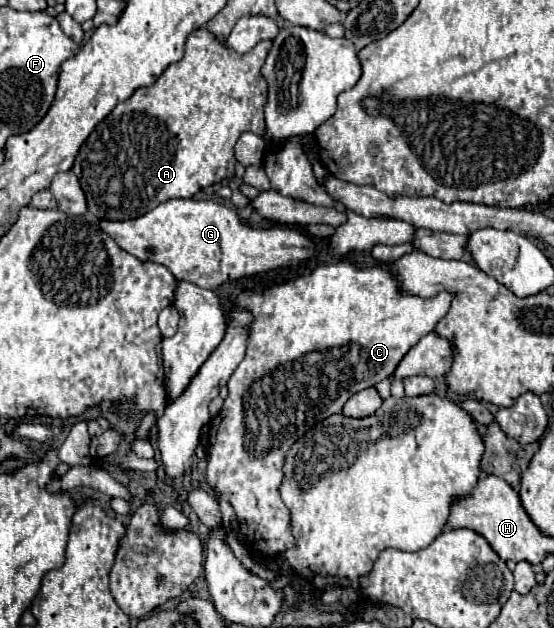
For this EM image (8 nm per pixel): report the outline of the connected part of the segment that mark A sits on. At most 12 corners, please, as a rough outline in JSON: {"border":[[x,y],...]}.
{"border":[[204,28],[72,172],[100,220],[232,178],[270,46]]}

